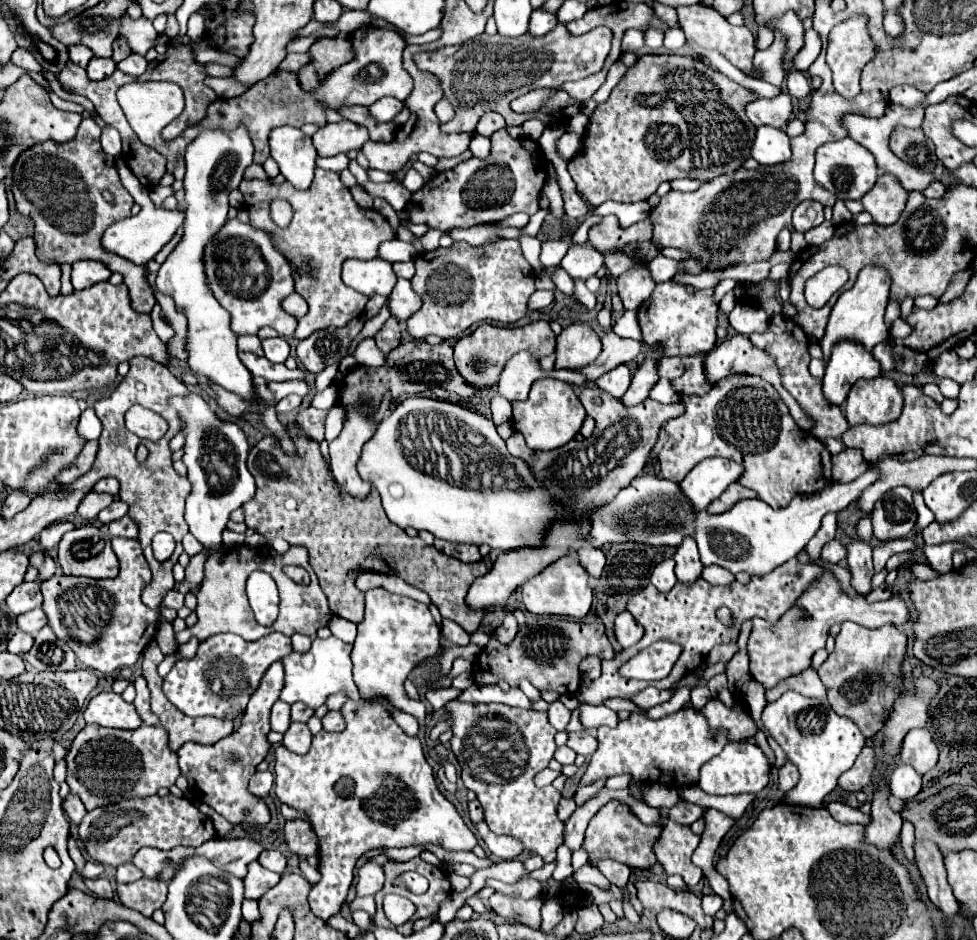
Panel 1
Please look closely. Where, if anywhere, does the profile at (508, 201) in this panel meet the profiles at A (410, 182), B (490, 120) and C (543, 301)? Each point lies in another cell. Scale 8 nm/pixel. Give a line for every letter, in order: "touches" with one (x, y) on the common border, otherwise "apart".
A: touches (419, 189)
B: touches (497, 131)
C: apart

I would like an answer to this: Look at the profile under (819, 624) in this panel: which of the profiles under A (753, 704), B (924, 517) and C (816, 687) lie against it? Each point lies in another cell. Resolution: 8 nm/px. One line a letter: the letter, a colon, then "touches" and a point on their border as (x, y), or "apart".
A: touches (759, 683)
B: apart
C: touches (788, 676)

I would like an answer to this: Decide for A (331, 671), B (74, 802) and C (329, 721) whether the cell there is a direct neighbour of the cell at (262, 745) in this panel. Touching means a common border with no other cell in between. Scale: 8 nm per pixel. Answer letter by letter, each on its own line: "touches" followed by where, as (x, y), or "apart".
A: touches (283, 679)
B: apart
C: apart

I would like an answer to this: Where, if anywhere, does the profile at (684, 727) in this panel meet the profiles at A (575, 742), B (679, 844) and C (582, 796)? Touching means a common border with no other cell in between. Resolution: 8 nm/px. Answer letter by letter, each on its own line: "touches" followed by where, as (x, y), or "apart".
A: touches (597, 745)
B: apart
C: touches (593, 781)

